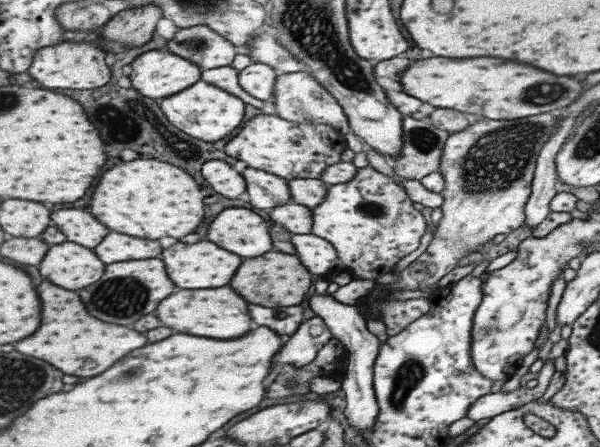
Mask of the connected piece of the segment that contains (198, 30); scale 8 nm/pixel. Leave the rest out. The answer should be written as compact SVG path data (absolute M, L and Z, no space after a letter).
M195 26L179 30L167 41L167 50L195 61L204 71L233 64L242 49L207 26Z

